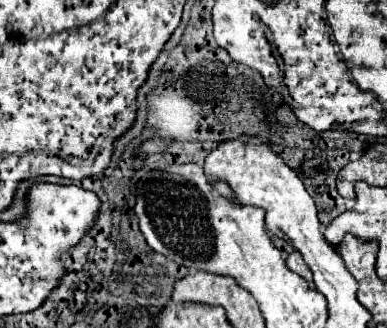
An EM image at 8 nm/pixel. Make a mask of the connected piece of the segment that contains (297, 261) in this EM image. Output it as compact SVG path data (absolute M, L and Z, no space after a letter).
M292 251L292 253L288 255L286 265L288 265L292 271L296 271L298 275L302 275L302 277L304 277L308 283L312 281L312 271L308 269L308 265L304 263L304 259L302 259L302 255L300 255L298 251Z

